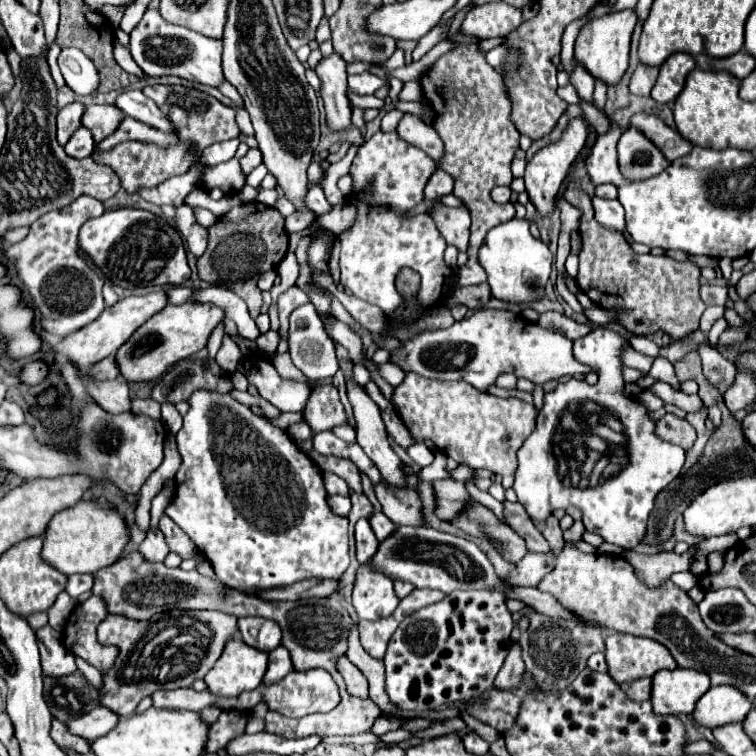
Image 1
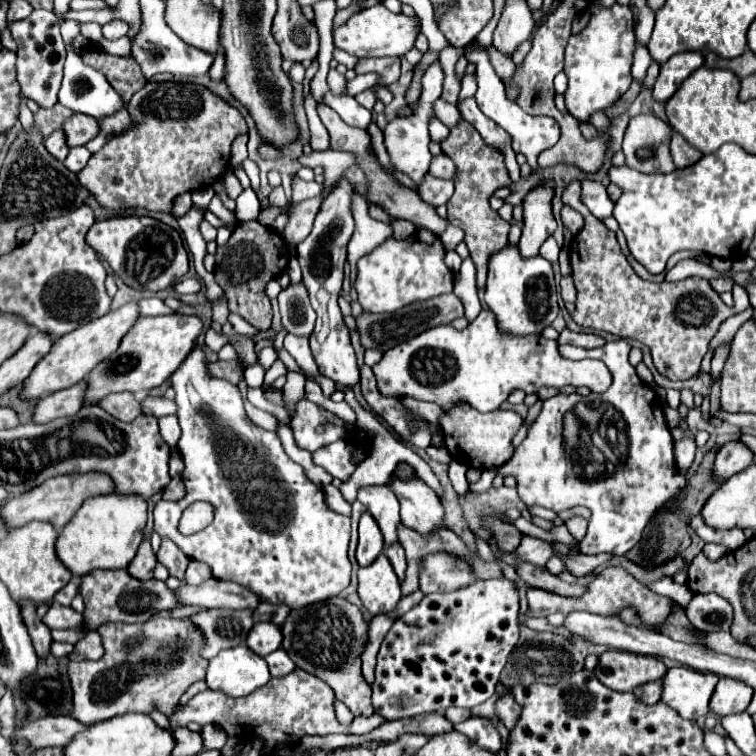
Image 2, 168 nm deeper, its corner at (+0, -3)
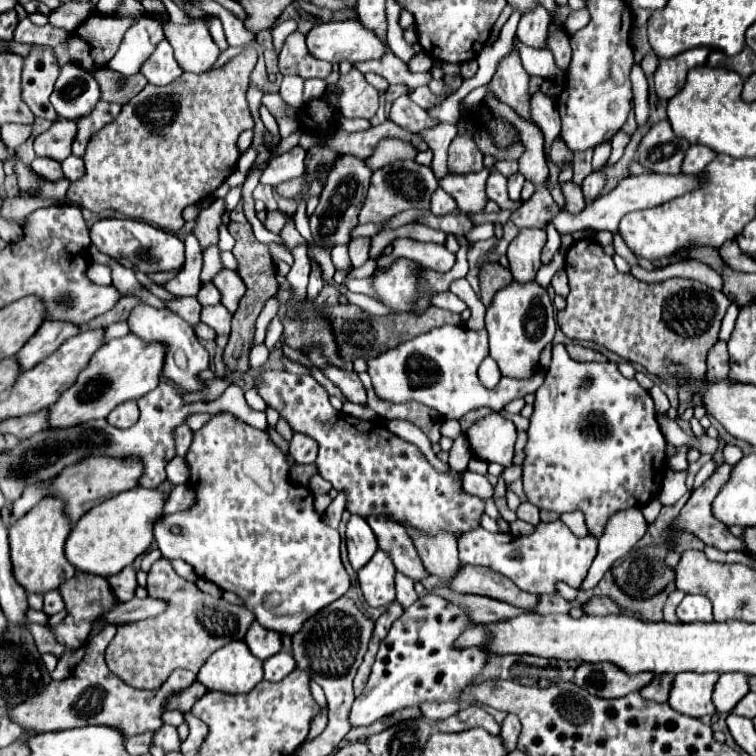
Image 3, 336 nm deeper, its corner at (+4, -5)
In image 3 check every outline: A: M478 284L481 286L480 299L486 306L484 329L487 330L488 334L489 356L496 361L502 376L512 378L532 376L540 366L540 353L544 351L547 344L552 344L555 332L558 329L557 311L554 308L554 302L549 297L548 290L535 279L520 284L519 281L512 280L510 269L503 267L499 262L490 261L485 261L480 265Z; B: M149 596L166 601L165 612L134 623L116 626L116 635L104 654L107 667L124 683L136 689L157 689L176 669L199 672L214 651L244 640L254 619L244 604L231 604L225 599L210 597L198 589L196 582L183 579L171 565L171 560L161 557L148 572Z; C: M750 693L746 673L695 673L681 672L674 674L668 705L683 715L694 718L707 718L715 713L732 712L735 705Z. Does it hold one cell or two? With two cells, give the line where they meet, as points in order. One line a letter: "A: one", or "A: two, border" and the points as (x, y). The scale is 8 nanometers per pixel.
A: two, border (512, 280), (494, 293), (488, 306)
B: one
C: two, border (720, 674), (711, 694), (712, 704), (716, 712)

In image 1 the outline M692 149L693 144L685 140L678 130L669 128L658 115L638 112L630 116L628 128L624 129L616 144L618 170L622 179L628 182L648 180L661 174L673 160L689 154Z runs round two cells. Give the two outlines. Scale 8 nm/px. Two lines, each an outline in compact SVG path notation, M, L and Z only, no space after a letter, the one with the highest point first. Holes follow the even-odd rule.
M635 113L630 116L628 128L640 130L669 162L689 154L693 149L691 142L685 140L678 130L669 128L658 115Z
M636 128L624 129L616 144L618 170L628 182L644 181L668 168L669 160Z

